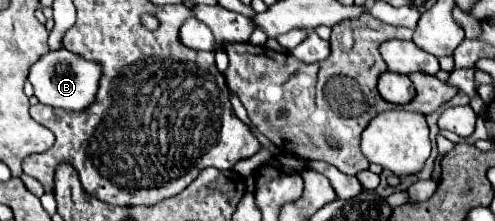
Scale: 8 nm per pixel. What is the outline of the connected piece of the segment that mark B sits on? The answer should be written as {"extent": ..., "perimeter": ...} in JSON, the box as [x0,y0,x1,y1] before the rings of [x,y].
{"extent":[29,48,101,112],"perimeter":[[[65,48],[43,54],[43,58],[39,58],[29,70],[29,82],[33,84],[35,96],[41,104],[63,108],[63,110],[73,110],[73,112],[85,110],[95,100],[99,78],[101,78],[99,64],[87,62],[87,60],[71,54]]]}

